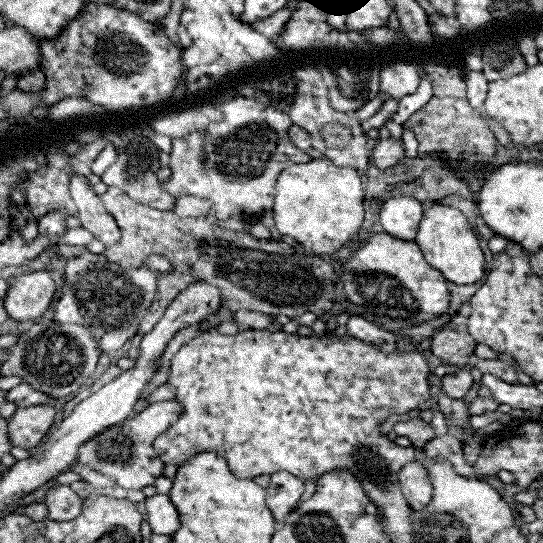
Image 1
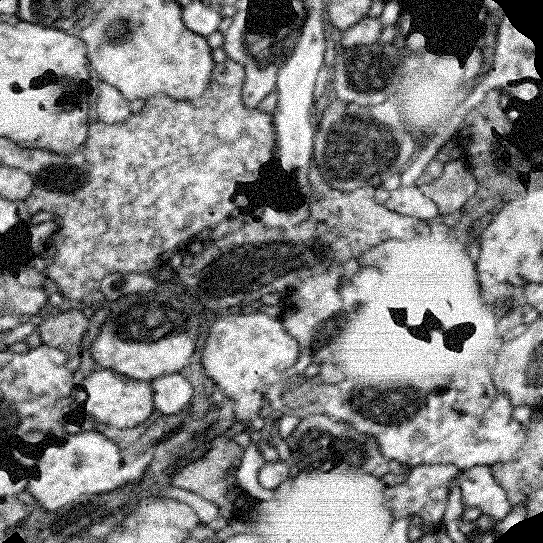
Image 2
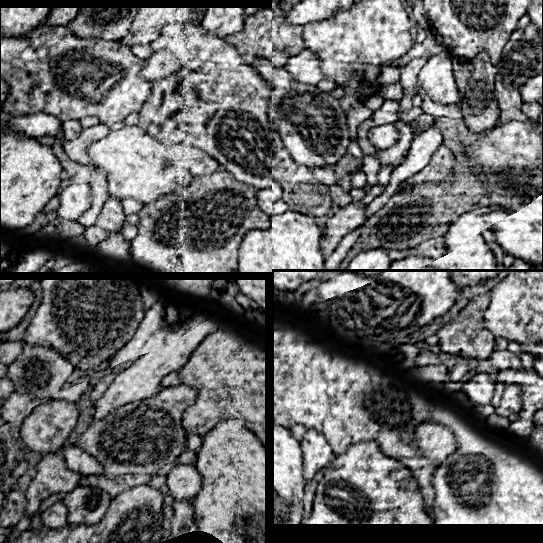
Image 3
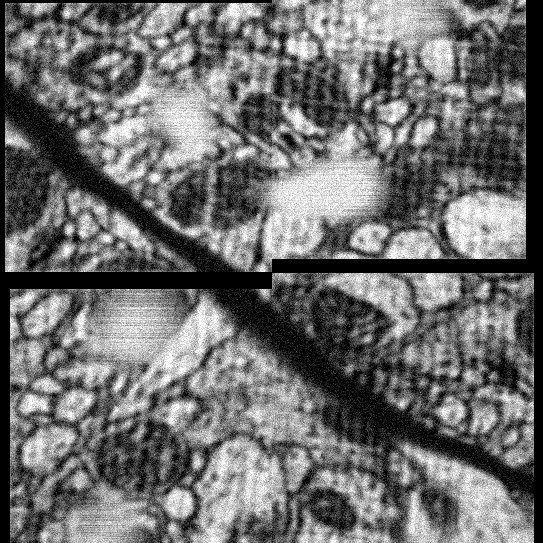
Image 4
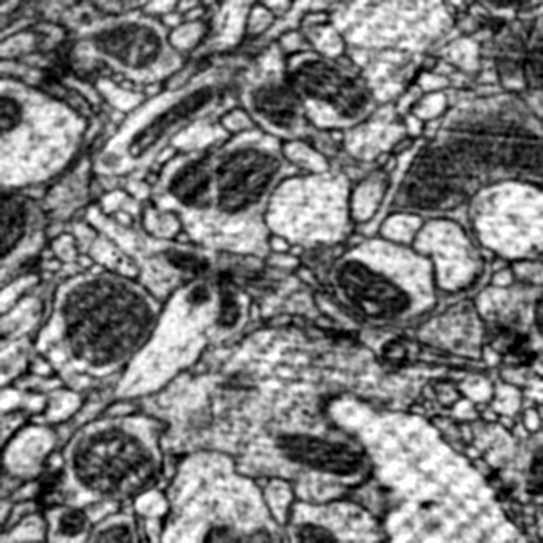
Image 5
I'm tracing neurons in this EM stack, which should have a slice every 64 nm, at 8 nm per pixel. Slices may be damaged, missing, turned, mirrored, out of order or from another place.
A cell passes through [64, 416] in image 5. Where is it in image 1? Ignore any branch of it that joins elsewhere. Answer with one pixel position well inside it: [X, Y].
[24, 396]

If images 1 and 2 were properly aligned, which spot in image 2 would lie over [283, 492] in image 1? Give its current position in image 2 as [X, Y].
[111, 106]

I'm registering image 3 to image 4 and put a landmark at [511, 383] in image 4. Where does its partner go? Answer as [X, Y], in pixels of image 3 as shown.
[542, 362]

